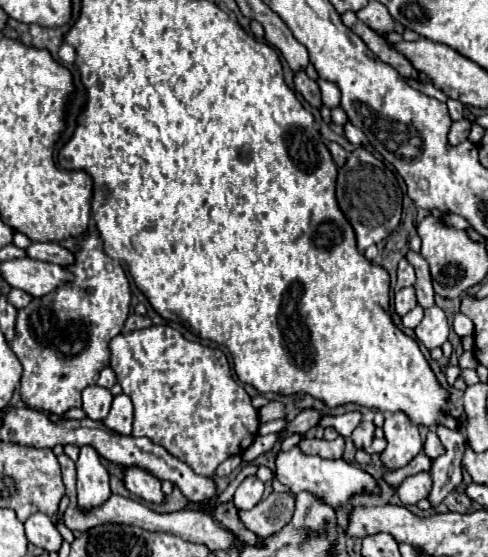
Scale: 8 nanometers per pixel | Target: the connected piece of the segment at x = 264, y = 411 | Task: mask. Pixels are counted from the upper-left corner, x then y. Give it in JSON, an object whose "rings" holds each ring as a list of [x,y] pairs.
{"rings":[[[271,401],[258,410],[260,423],[266,423],[285,417],[285,406],[277,401]]]}

